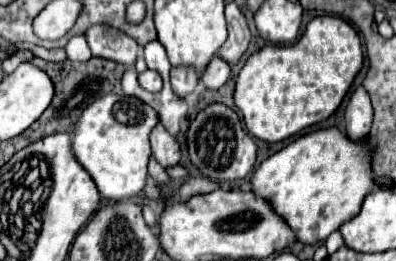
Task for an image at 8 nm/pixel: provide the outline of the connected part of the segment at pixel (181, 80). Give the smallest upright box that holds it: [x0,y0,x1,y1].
[171,66,197,98]

